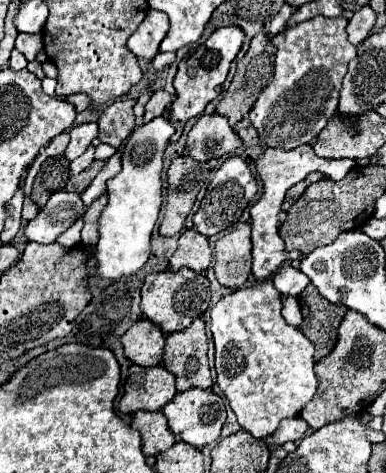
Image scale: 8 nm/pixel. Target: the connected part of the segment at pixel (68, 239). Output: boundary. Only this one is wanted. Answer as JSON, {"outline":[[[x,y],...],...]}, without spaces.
{"outline":[[[77,219],[65,233],[61,233],[57,237],[55,243],[59,243],[61,247],[75,247],[75,245],[79,245],[81,243],[81,235],[79,235],[81,227],[83,227],[83,219]]]}

